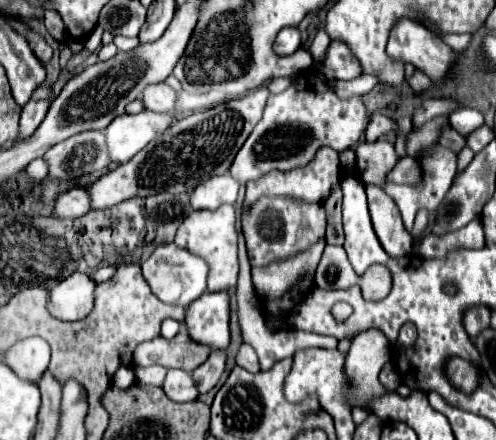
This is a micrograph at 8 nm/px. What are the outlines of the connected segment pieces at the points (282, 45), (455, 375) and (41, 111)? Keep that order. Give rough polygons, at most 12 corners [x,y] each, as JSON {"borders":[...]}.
{"borders":[[[282,28],[274,42],[280,56],[294,54],[302,44],[300,30]],[[460,358],[446,364],[452,384],[470,392],[478,370]],[[28,102],[16,140],[30,138],[42,124],[50,102]]]}

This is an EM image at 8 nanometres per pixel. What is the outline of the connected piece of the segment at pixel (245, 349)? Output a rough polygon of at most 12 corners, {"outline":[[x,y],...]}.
{"outline":[[248,344],[240,346],[236,364],[260,372],[258,356]]}

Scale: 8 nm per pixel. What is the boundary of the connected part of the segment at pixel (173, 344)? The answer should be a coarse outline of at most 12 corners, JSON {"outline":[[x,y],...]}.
{"outline":[[186,326],[174,340],[140,344],[140,366],[160,364],[192,372],[210,348],[194,342]]}

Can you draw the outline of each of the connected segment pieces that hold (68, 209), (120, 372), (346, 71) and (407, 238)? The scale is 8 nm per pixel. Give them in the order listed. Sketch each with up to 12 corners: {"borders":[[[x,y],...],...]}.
{"borders":[[[74,186],[56,200],[62,218],[90,212],[86,188]],[[120,366],[113,376],[113,385],[124,389],[134,381],[134,371]],[[332,40],[322,64],[312,66],[324,80],[362,76],[350,48]],[[368,186],[372,226],[392,258],[408,256],[406,232],[394,200]]]}

